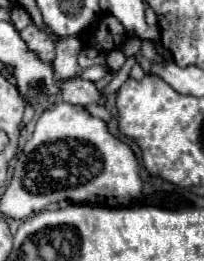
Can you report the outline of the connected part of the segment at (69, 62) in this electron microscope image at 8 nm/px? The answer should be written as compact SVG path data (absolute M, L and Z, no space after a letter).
M49 33L49 37L53 37L55 51L57 51L57 57L53 61L57 81L63 77L75 77L79 73L77 55L83 47L83 41L79 37L57 37L51 33Z

